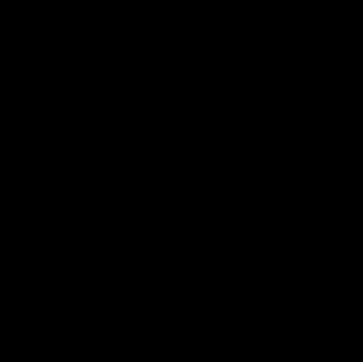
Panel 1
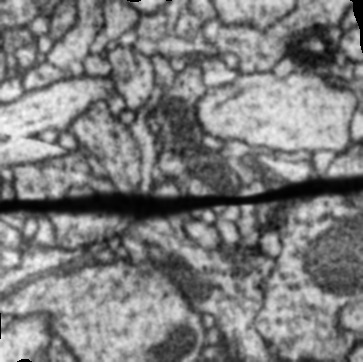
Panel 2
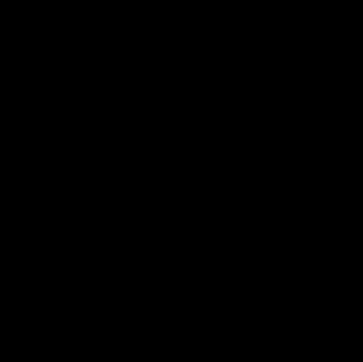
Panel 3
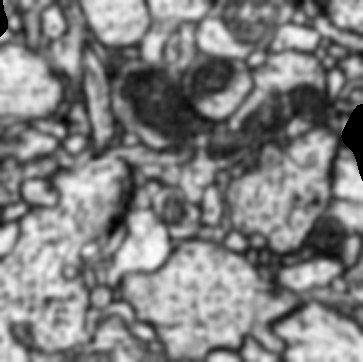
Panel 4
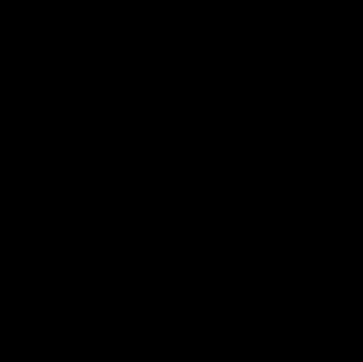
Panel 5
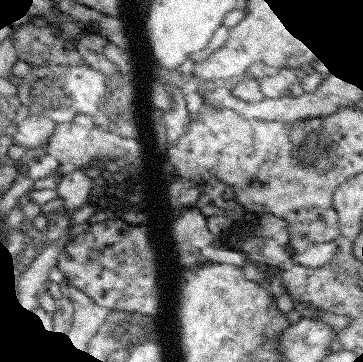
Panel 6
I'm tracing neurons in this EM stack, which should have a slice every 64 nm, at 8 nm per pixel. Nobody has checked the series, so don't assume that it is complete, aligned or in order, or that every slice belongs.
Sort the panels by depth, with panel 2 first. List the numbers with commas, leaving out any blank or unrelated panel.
2, 6, 4

